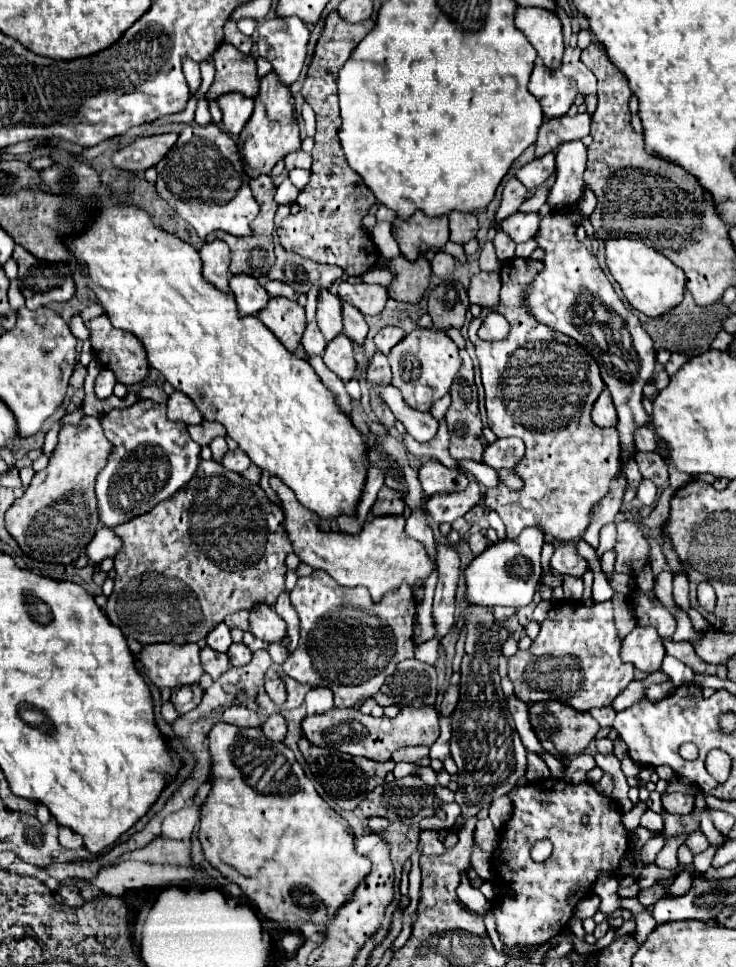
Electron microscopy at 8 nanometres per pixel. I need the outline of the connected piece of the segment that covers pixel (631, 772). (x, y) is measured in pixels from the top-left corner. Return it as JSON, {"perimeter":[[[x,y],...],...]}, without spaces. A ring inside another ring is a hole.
{"perimeter":[[[628,755],[621,761],[621,769],[626,777],[636,777],[639,775],[641,766],[636,764]]]}

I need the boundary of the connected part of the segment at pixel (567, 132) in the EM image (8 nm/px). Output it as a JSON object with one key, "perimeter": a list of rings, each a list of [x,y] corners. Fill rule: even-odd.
{"perimeter":[[[580,112],[574,118],[562,116],[562,118],[550,118],[544,120],[544,124],[538,130],[536,140],[536,158],[548,154],[550,150],[556,150],[560,144],[568,140],[580,140],[590,132],[590,114]]]}

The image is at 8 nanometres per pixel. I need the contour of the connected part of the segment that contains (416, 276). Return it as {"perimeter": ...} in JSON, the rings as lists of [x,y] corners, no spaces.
{"perimeter":[[[424,254],[418,256],[418,260],[410,262],[404,256],[402,258],[392,258],[386,260],[380,256],[378,268],[388,268],[394,272],[394,280],[388,286],[388,296],[400,302],[418,302],[422,294],[426,292],[430,284],[430,262]]]}

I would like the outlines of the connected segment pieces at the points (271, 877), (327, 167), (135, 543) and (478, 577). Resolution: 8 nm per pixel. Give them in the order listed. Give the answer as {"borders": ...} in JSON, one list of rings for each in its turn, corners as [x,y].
{"borders":[[[[218,722],[218,724],[214,724],[212,732],[208,734],[208,750],[210,750],[210,756],[212,756],[212,764],[210,764],[210,786],[212,788],[210,788],[206,800],[200,804],[200,830],[198,830],[198,838],[200,838],[206,860],[224,878],[238,884],[244,890],[244,894],[258,906],[258,910],[266,918],[272,918],[276,922],[290,922],[294,926],[300,926],[300,924],[306,924],[306,922],[328,924],[334,918],[334,912],[338,910],[338,906],[342,906],[346,900],[350,900],[352,890],[364,880],[366,872],[370,872],[370,860],[364,858],[364,856],[358,856],[354,852],[354,834],[352,834],[350,824],[320,798],[314,784],[308,780],[302,766],[294,758],[292,750],[282,742],[268,740],[268,736],[264,736],[264,732],[260,728],[240,728],[240,726],[234,726],[234,724]]],[[[330,12],[324,18],[322,34],[316,42],[306,80],[302,86],[304,100],[312,106],[316,114],[316,134],[314,134],[314,150],[312,150],[312,176],[310,182],[298,194],[298,204],[302,206],[298,214],[290,214],[278,228],[280,244],[292,252],[298,252],[304,258],[316,262],[328,262],[344,268],[348,276],[362,276],[370,268],[374,268],[378,250],[370,238],[370,234],[362,228],[360,220],[368,214],[368,208],[376,204],[374,194],[366,188],[360,174],[354,172],[340,146],[340,112],[338,112],[338,94],[336,82],[338,72],[348,60],[350,52],[360,44],[360,40],[372,30],[374,20],[364,20],[360,24],[344,22],[338,12]]],[[[200,462],[192,480],[174,496],[156,504],[150,512],[114,528],[124,540],[124,546],[114,556],[116,578],[114,592],[106,602],[108,620],[118,626],[126,638],[134,638],[140,644],[188,644],[206,638],[228,614],[250,610],[256,602],[272,606],[284,590],[284,558],[292,552],[282,520],[282,508],[276,506],[258,484],[228,472],[220,462]]],[[[526,528],[518,540],[502,540],[496,546],[488,546],[486,552],[476,556],[464,570],[466,598],[470,606],[484,606],[494,610],[496,606],[528,606],[536,592],[540,578],[540,548],[544,534],[538,528]]]]}

